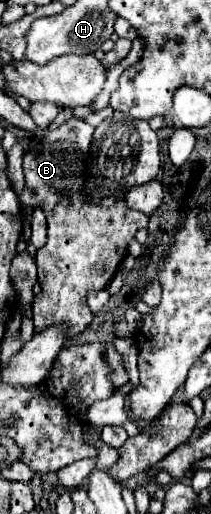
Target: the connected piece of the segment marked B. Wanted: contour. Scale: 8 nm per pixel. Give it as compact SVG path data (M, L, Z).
M71 118L57 130L45 130L41 142L29 150L23 158L25 188L19 196L23 206L37 206L47 216L47 244L37 250L35 262L39 272L41 294L33 298L33 322L35 334L55 326L57 322L69 322L69 336L83 332L93 314L85 302L89 290L103 290L111 282L117 266L127 256L127 244L135 238L139 228L145 228L149 218L141 212L129 210L121 200L113 208L91 206L79 200L79 186L75 186L75 164L89 150L93 126L83 120Z

